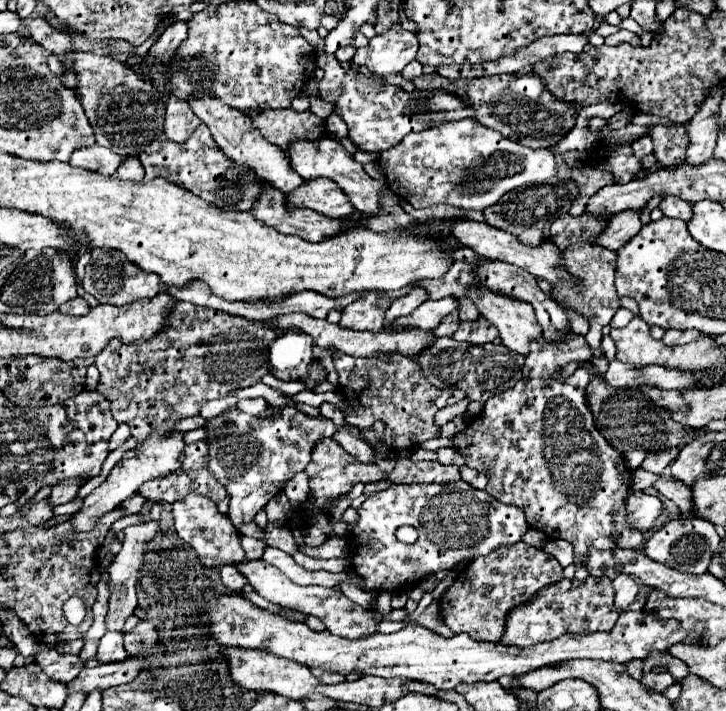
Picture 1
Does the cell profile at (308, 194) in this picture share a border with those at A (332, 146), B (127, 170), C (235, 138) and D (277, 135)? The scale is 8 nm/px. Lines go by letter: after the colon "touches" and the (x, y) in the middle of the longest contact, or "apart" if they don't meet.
A: touches (337, 185)
B: apart
C: touches (295, 188)
D: apart

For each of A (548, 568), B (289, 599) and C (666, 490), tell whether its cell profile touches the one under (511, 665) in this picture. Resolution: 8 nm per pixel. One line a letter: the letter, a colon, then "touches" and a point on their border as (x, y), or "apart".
A: touches (476, 639)
B: touches (346, 637)
C: apart

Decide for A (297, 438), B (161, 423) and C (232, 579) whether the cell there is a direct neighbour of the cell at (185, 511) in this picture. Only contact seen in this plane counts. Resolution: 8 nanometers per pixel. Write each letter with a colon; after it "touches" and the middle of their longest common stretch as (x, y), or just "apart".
A: touches (231, 522)
B: apart
C: touches (226, 564)

